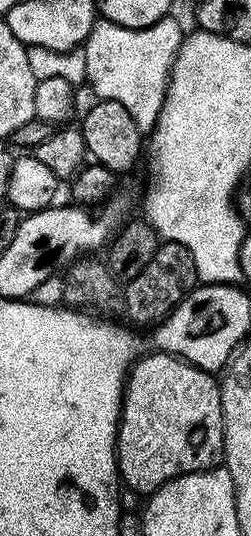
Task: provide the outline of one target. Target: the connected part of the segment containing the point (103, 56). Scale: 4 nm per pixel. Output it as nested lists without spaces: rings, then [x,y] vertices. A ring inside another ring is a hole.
[[[162,17],[145,29],[125,28],[100,18],[83,44],[85,79],[88,86],[91,85],[94,96],[100,100],[121,103],[144,133],[152,132],[155,128],[166,97],[172,64],[185,36],[185,29],[174,17]]]

